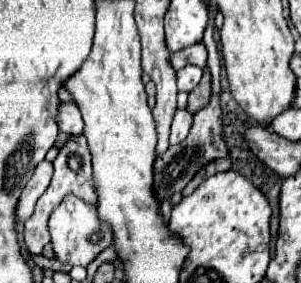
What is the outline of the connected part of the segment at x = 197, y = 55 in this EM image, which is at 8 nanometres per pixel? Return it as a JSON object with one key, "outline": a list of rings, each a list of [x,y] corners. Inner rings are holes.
{"outline":[[[203,42],[195,44],[195,46],[185,46],[183,50],[173,52],[169,62],[171,62],[171,66],[175,70],[179,70],[179,68],[183,68],[187,64],[195,64],[199,68],[205,68],[207,66],[207,48],[205,48]]]}

